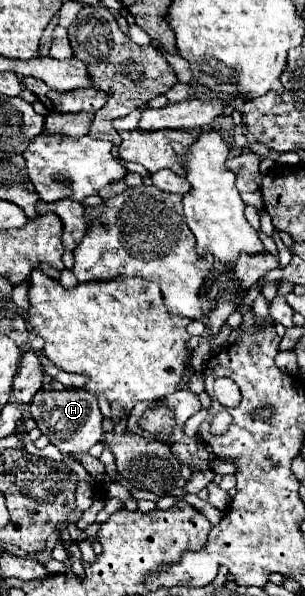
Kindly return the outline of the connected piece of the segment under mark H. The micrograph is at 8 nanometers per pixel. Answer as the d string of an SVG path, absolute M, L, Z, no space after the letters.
M59 382L45 384L31 400L31 418L37 422L37 428L49 436L63 454L87 452L93 444L101 440L101 422L103 414L97 406L97 398L83 388L65 388Z

